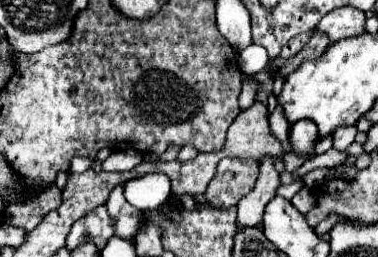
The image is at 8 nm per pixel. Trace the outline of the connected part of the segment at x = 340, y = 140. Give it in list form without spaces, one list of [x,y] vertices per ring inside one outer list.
[[[342,126],[342,128],[334,130],[334,134],[332,134],[332,138],[334,138],[334,148],[340,150],[340,152],[346,150],[346,148],[354,142],[356,132],[358,132],[356,126]]]

